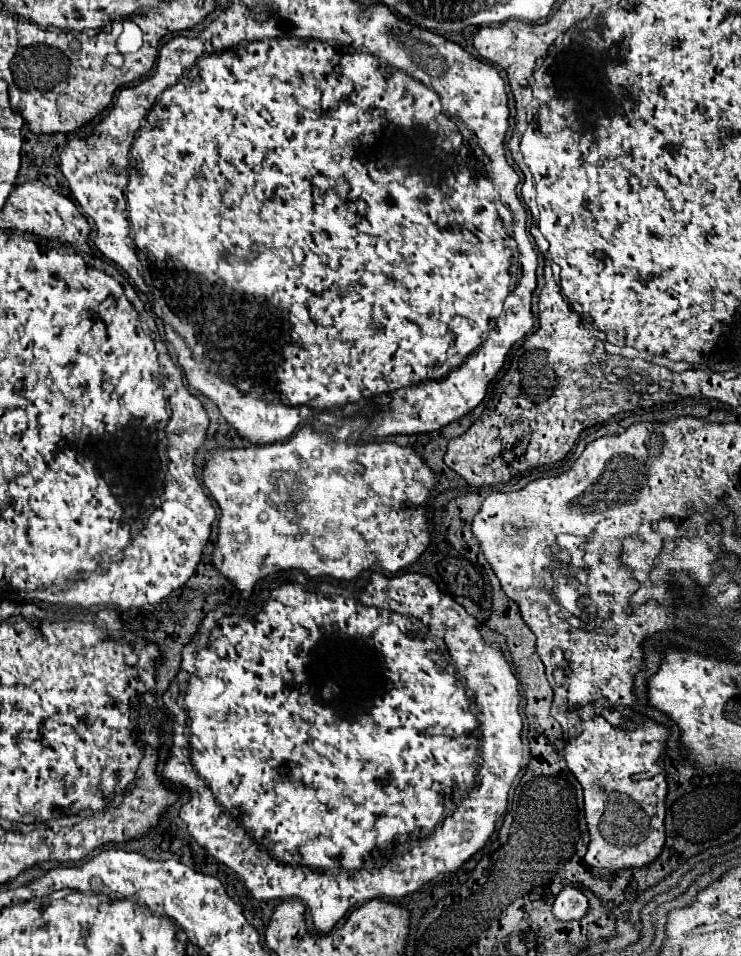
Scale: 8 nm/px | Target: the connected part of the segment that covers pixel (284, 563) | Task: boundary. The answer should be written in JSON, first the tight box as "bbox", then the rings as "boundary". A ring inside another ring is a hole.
{"bbox":[202,418,438,600],"boundary":[[[356,418],[352,424],[344,424],[332,434],[312,432],[310,436],[304,436],[310,432],[308,426],[304,426],[286,442],[248,448],[212,448],[206,452],[202,482],[222,510],[212,564],[238,588],[244,600],[250,600],[258,580],[282,570],[296,568],[304,570],[310,578],[330,576],[354,582],[372,566],[388,572],[404,570],[430,546],[424,504],[430,490],[438,484],[438,476],[412,448],[394,442],[352,442],[350,436],[360,424],[362,418]],[[290,490],[296,494],[296,500],[290,500]]]}

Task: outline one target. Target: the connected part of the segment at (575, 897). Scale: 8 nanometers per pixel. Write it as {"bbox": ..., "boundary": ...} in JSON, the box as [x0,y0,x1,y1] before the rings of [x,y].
{"bbox":[554,886,588,920],"boundary":[[[566,886],[554,900],[554,916],[558,920],[578,920],[588,912],[588,898],[580,888]]]}

